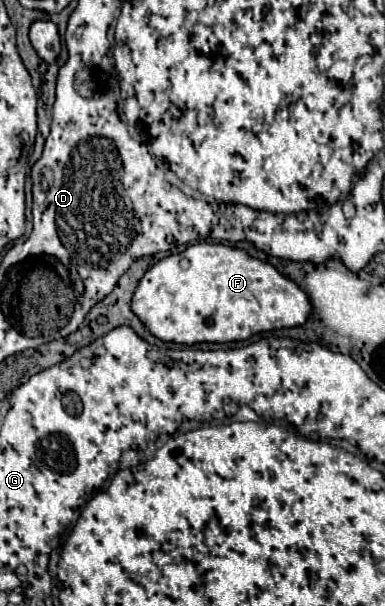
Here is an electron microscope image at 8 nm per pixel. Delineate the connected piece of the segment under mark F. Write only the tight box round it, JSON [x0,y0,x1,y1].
[131,243,311,345]

